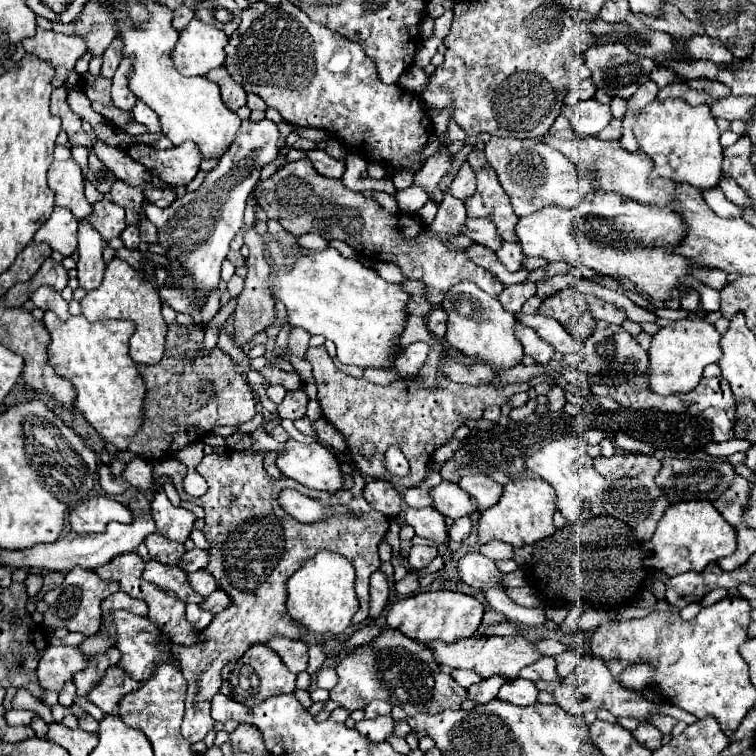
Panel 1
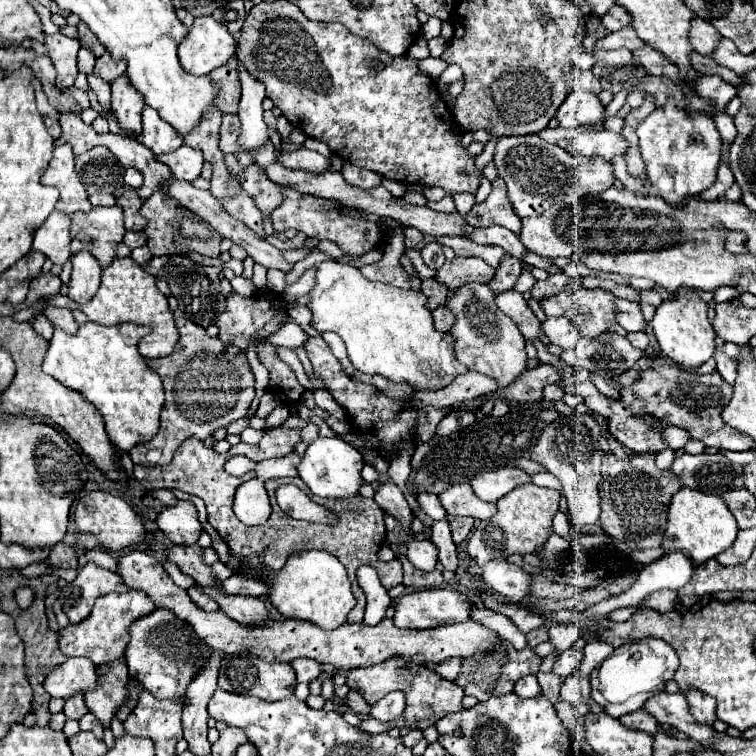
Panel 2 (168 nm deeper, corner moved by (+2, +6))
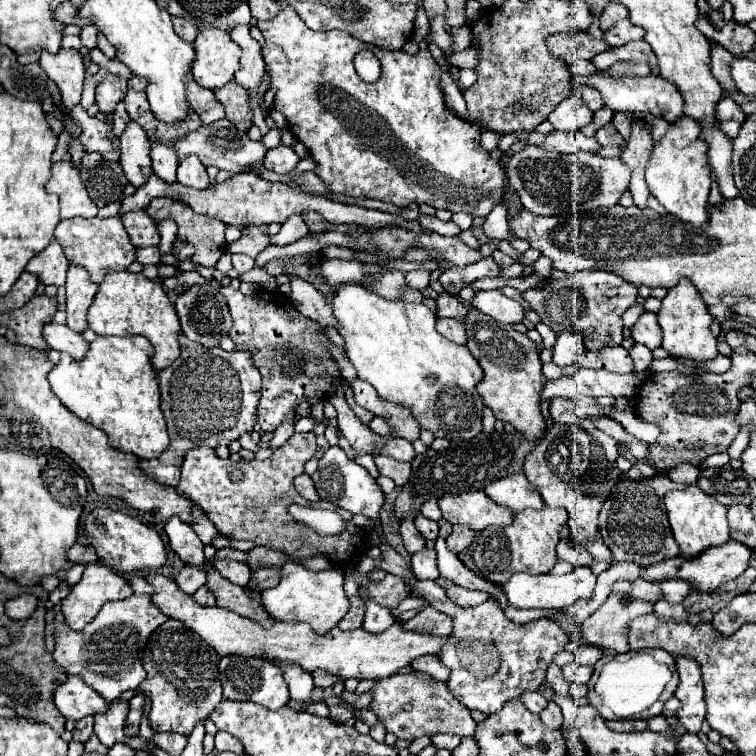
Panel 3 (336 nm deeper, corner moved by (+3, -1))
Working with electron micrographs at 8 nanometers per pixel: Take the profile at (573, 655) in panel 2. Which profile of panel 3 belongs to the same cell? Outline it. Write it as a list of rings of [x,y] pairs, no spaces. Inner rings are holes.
[[[577,661],[567,663],[567,665],[563,667],[563,677],[565,677],[569,683],[589,683],[591,673],[593,673],[593,667],[579,665]]]

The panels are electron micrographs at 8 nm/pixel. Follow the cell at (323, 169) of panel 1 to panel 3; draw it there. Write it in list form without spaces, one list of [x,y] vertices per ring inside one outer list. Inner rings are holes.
[[[283,143],[275,149],[269,149],[265,155],[265,169],[275,173],[287,173],[295,169],[297,163],[299,163],[299,157],[295,155],[295,151]]]

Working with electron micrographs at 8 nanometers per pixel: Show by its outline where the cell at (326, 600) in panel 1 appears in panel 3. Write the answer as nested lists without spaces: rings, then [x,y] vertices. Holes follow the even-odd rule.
[[[297,563],[285,565],[279,585],[265,589],[261,593],[261,603],[273,619],[309,623],[317,633],[331,631],[349,611],[349,599],[343,593],[343,575],[337,569],[309,571]]]

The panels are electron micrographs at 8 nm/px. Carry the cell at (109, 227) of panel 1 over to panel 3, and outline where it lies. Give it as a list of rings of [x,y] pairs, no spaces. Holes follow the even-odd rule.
[[[99,217],[63,219],[63,221],[59,221],[59,225],[55,229],[55,239],[61,243],[69,265],[79,265],[79,267],[87,269],[93,283],[101,283],[109,271],[125,271],[135,261],[137,249],[131,245],[127,231],[125,231],[119,217],[111,217],[111,219],[99,219]]]

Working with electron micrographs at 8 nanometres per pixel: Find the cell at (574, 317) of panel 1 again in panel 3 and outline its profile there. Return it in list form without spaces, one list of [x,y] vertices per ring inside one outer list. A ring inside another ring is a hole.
[[[553,269],[547,283],[539,289],[529,289],[523,293],[531,309],[541,317],[541,321],[551,327],[557,335],[561,331],[587,331],[587,349],[601,351],[605,347],[619,345],[623,339],[621,315],[635,305],[637,287],[613,275],[611,271],[581,271],[563,273]]]

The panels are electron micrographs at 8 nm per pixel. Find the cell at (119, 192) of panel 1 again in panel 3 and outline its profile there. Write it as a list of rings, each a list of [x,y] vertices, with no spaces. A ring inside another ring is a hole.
[[[131,211],[121,217],[131,243],[141,249],[141,247],[157,247],[159,245],[159,231],[153,219],[149,219],[147,211]]]

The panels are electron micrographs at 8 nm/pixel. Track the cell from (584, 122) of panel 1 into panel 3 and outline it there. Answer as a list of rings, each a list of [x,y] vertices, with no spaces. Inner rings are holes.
[[[571,91],[571,95],[551,111],[549,121],[555,129],[579,131],[593,121],[593,111],[587,107],[579,91]]]

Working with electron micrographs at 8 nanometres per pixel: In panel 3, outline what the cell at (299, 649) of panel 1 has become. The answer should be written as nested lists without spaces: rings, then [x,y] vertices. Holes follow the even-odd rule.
[[[317,669],[317,671],[313,671],[313,681],[315,681],[315,687],[327,689],[327,687],[333,687],[337,681],[343,681],[343,679],[337,679],[335,675],[331,675],[323,669]]]

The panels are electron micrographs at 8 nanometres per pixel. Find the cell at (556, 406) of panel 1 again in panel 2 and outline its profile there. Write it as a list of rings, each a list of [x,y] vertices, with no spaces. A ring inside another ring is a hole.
[[[652,366],[642,370],[632,386],[620,390],[618,402],[600,394],[592,382],[576,382],[574,386],[566,386],[564,392],[580,394],[592,412],[602,414],[608,420],[610,434],[632,452],[660,452],[666,448],[666,444],[660,440],[658,430],[644,428],[644,422],[640,418],[644,412],[652,414],[654,418],[666,424],[674,424],[678,428],[688,430],[692,438],[704,442],[706,446],[714,446],[720,450],[738,450],[738,452],[752,450],[754,446],[754,440],[750,440],[750,436],[732,430],[720,418],[722,408],[730,402],[732,386],[718,372],[700,376],[700,374],[688,374],[678,366]]]

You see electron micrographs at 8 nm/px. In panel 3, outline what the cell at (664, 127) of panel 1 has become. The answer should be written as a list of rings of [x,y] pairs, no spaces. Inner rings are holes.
[[[681,117],[673,121],[663,139],[653,147],[645,179],[651,195],[657,197],[657,201],[671,215],[695,227],[705,227],[705,223],[709,221],[709,191],[713,175],[707,161],[707,145],[699,135],[701,125],[693,119]]]

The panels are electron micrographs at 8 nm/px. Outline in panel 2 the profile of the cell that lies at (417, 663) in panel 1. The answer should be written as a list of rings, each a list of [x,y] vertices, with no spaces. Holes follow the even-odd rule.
[[[394,656],[390,660],[384,660],[382,664],[374,664],[374,666],[366,666],[366,668],[336,670],[336,674],[340,674],[340,672],[346,674],[348,688],[358,690],[368,704],[374,704],[376,700],[380,700],[388,692],[402,690],[406,694],[406,712],[404,712],[406,728],[416,726],[416,728],[424,730],[428,726],[434,726],[434,722],[440,720],[440,716],[444,716],[448,712],[462,710],[464,692],[456,682],[448,682],[446,678],[438,676],[434,670],[430,670],[422,664],[414,664],[410,660],[398,658],[398,656]]]

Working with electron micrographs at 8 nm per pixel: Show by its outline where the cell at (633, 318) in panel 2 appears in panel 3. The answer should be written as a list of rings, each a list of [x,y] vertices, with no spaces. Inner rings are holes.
[[[643,313],[639,321],[633,325],[631,335],[637,343],[643,343],[649,349],[655,349],[661,345],[661,327],[657,327],[657,315],[655,313]]]

